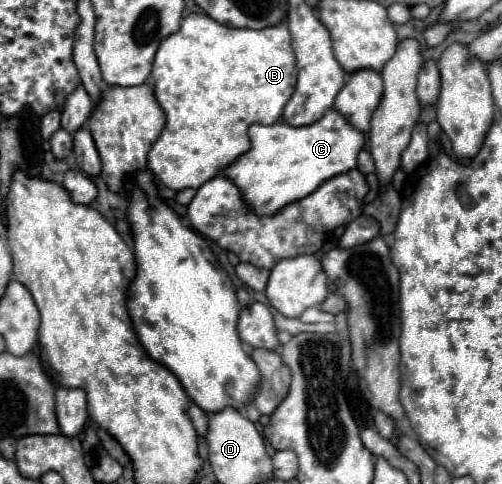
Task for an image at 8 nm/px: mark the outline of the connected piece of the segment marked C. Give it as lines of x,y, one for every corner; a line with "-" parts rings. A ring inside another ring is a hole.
329,109
319,121
315,121
311,125
303,125
303,127
293,127
293,125
287,125
285,121
279,121
273,125
255,123
249,127
249,139
251,139
251,149
245,155
241,155
233,165
229,165
223,171
223,175
233,179
233,183
243,191
247,205
255,213
261,213
261,215
277,213
277,209
281,209
281,205
287,205
289,201
299,201
301,197
307,197
309,193
313,193
313,189
317,189
329,177
347,173
349,169
355,169
357,155
365,145
365,133
357,131
347,121
347,117
343,117
337,109

